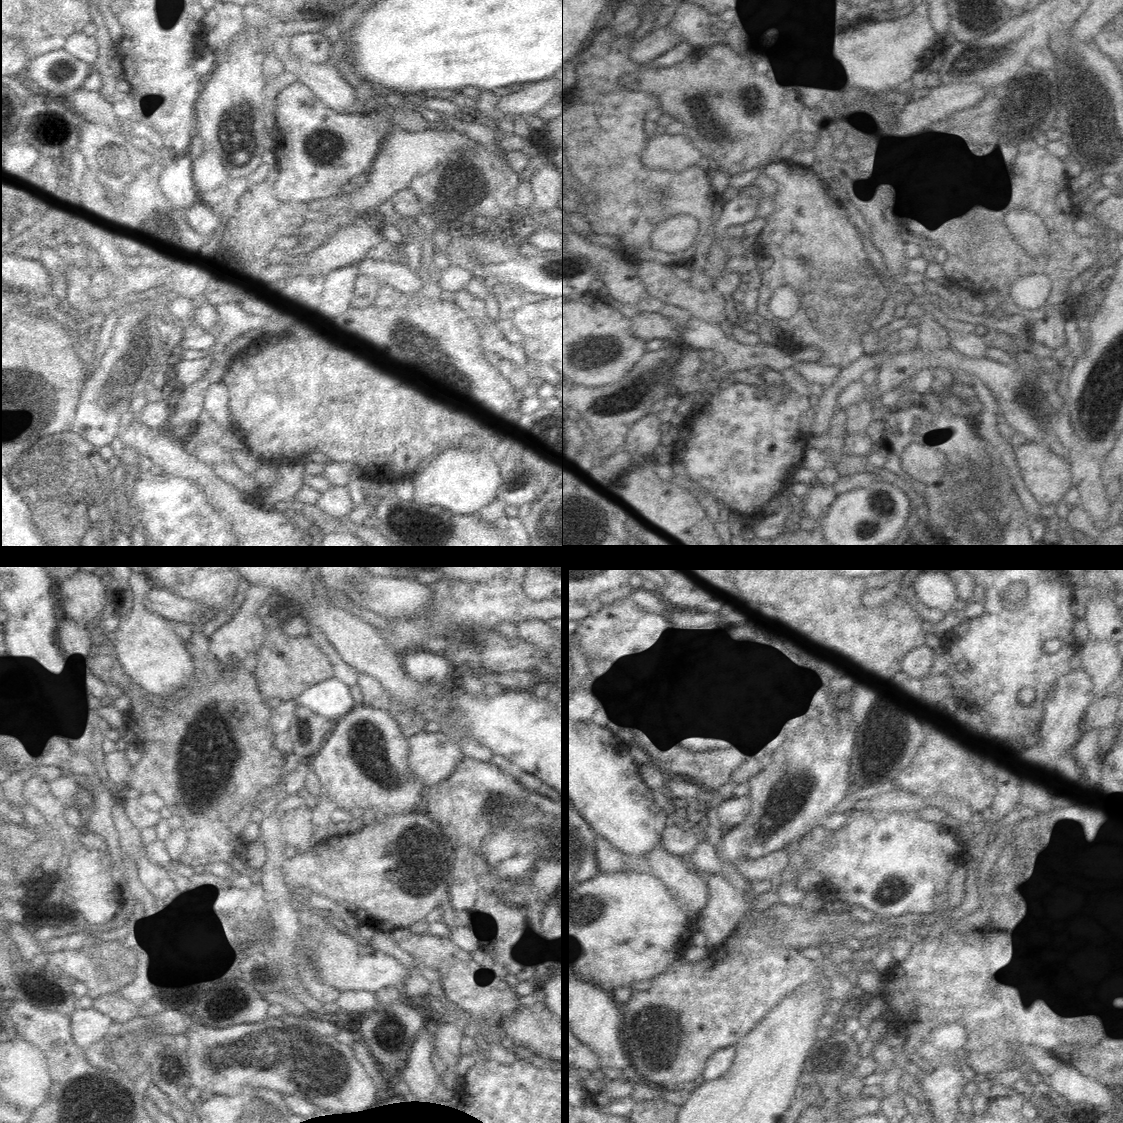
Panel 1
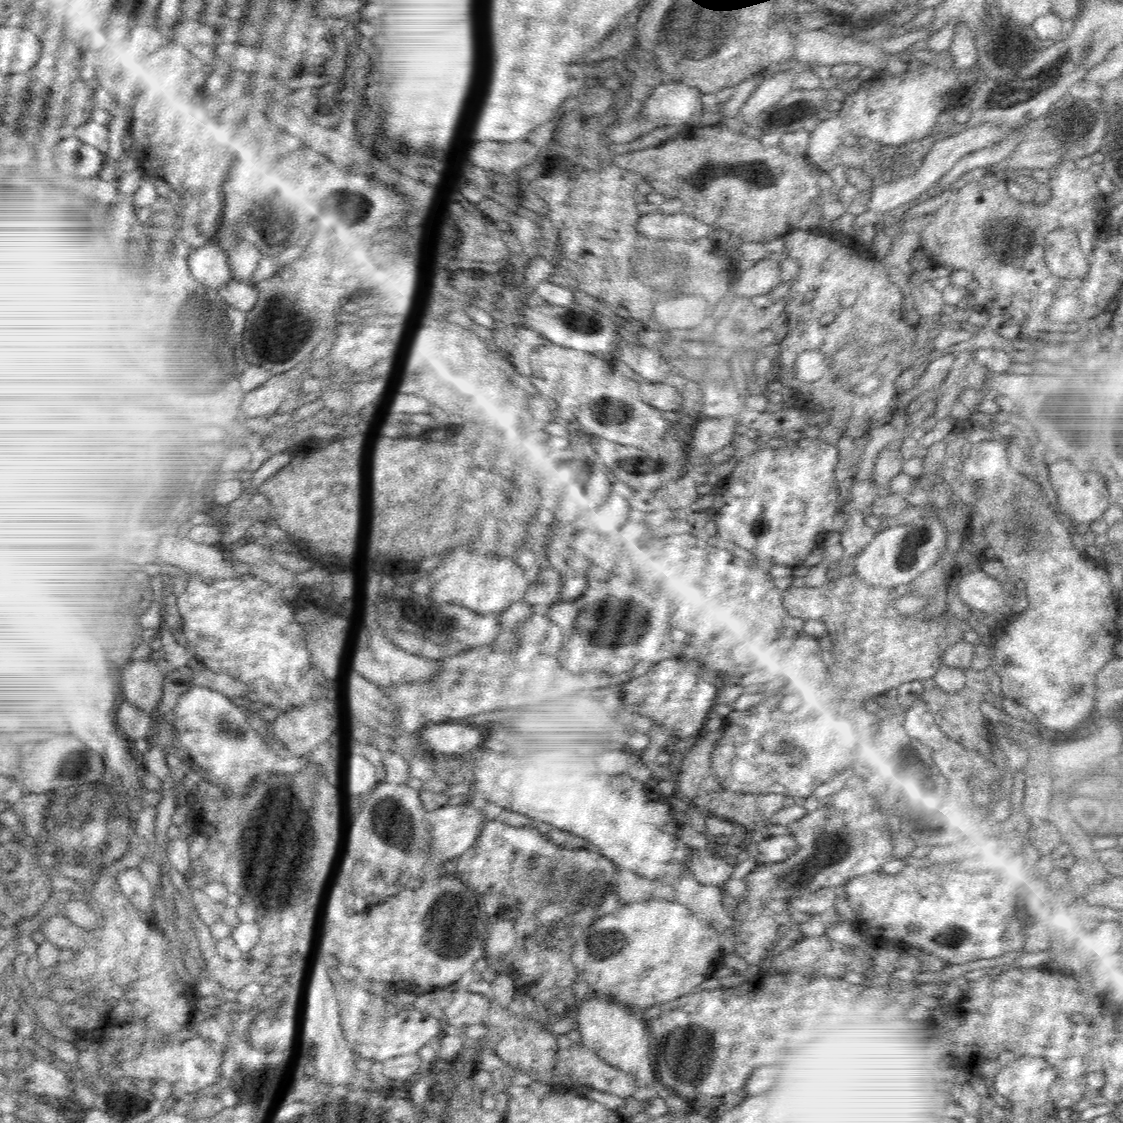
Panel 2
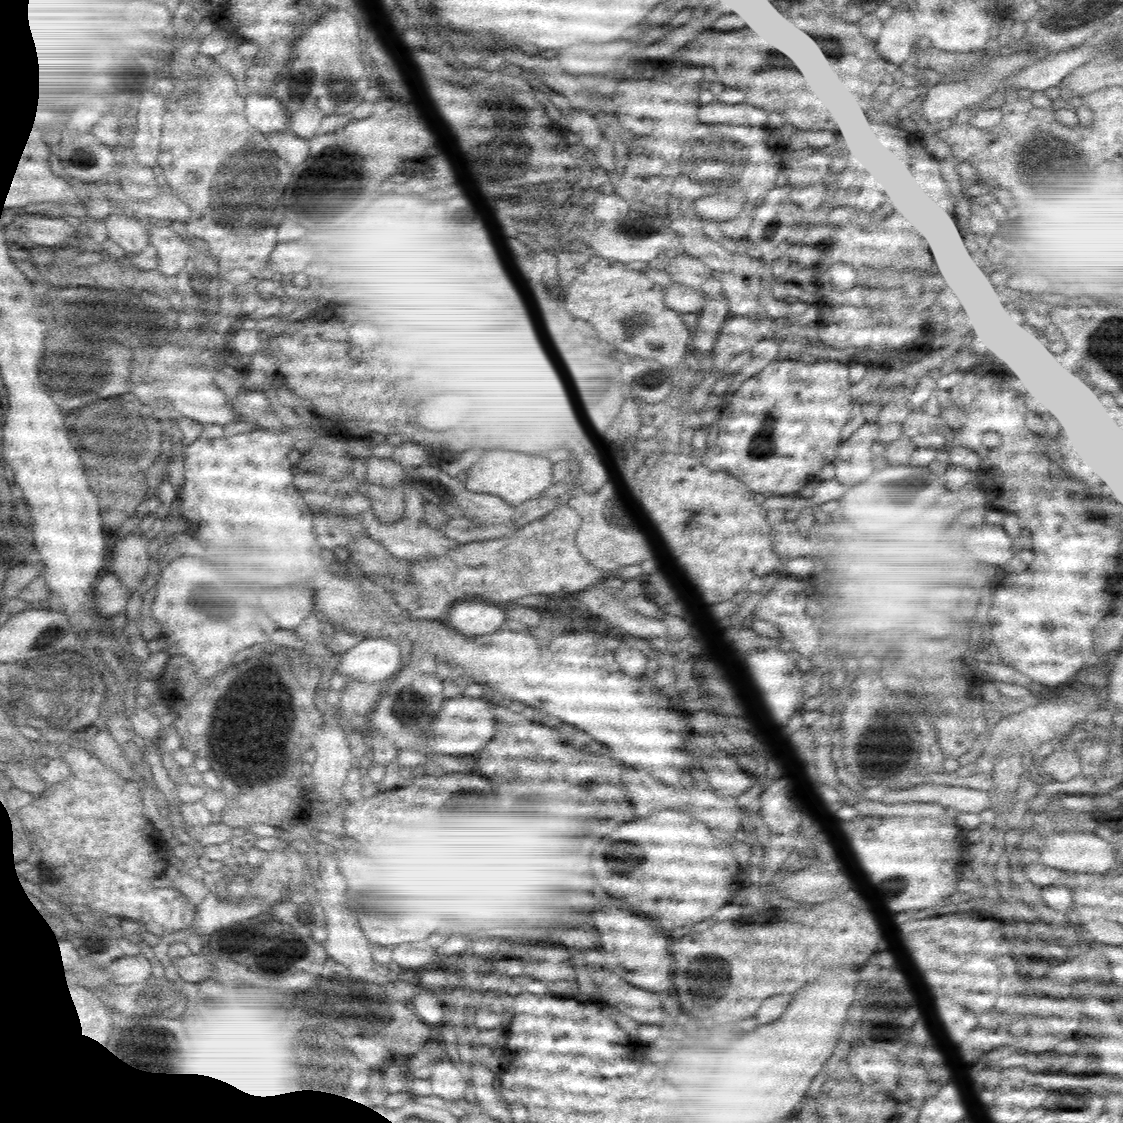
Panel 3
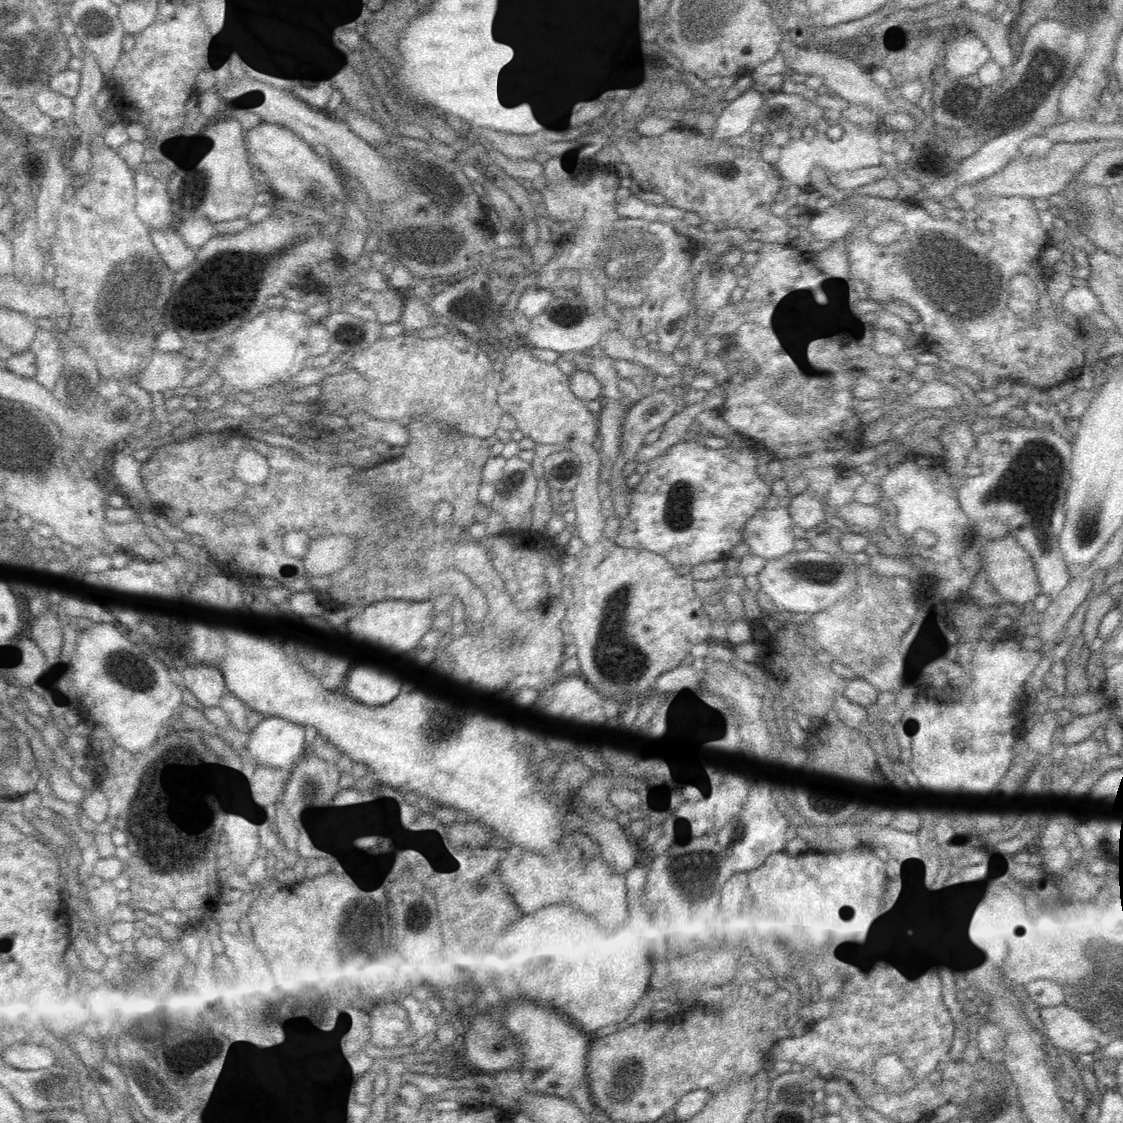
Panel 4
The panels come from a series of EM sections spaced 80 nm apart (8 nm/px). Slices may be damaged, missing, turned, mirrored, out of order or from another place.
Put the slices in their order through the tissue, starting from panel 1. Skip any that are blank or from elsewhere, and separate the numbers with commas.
1, 2, 3, 4

